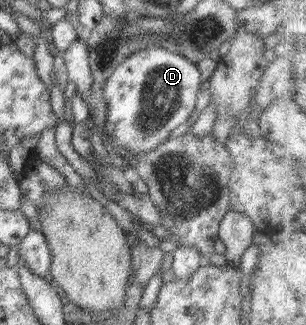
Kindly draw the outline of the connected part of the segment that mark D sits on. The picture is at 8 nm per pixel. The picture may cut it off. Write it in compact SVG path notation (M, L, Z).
M160 47L133 53L116 67L103 85L107 107L105 131L115 145L123 145L131 155L152 151L166 141L176 127L195 117L196 93L201 82L197 64L179 53Z

